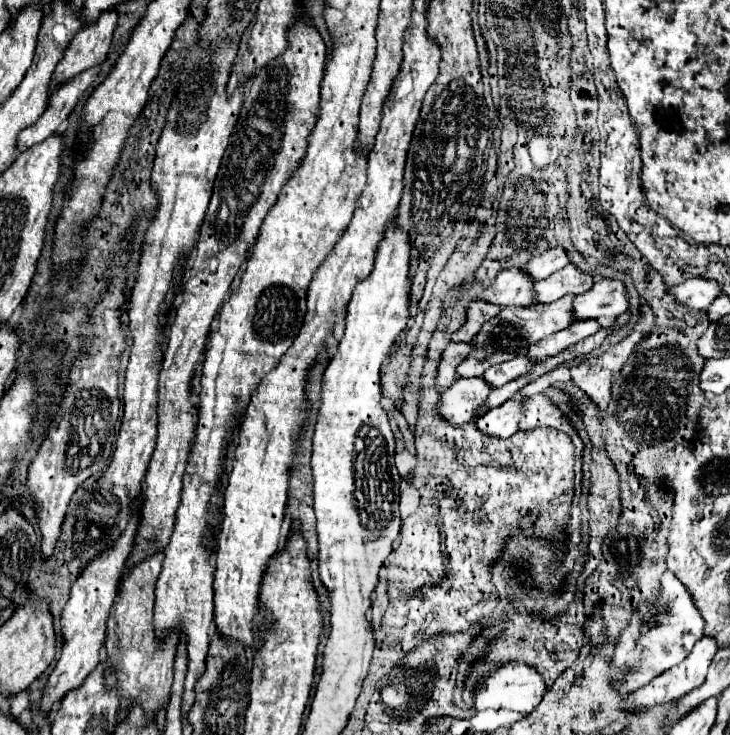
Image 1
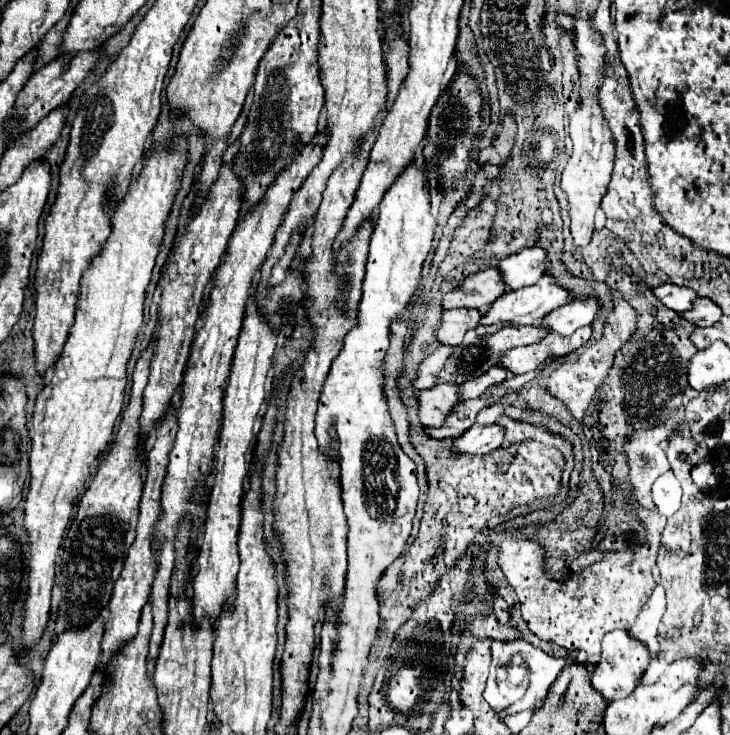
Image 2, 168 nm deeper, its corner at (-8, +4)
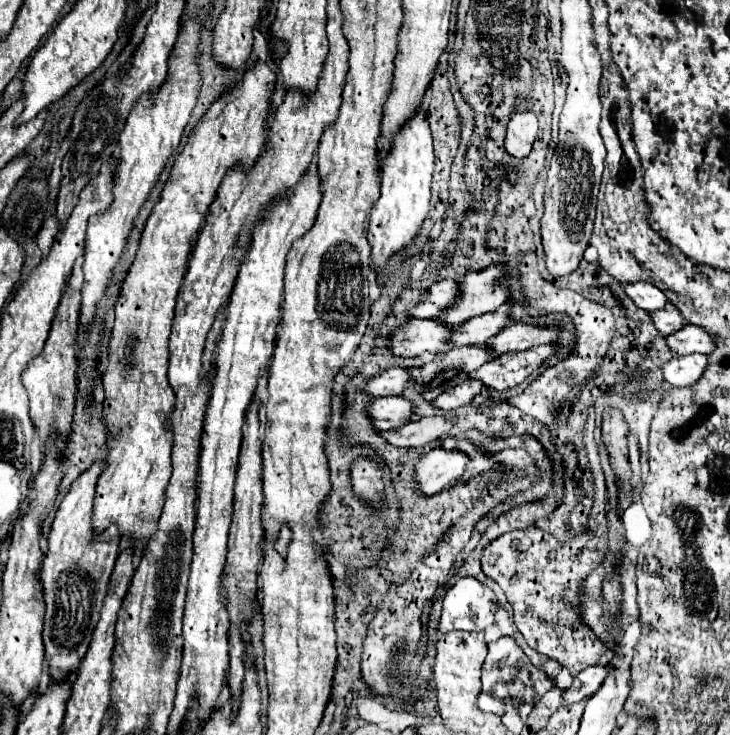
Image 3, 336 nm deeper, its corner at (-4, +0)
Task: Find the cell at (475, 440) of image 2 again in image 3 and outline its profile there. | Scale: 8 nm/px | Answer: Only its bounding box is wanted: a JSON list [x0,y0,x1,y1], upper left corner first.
[415,448,471,494]

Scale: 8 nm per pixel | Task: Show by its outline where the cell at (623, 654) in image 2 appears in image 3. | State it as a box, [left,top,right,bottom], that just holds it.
[565,664,613,704]

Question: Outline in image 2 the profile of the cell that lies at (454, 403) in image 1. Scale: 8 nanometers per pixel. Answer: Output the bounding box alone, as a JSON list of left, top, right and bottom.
[417,382,459,426]

